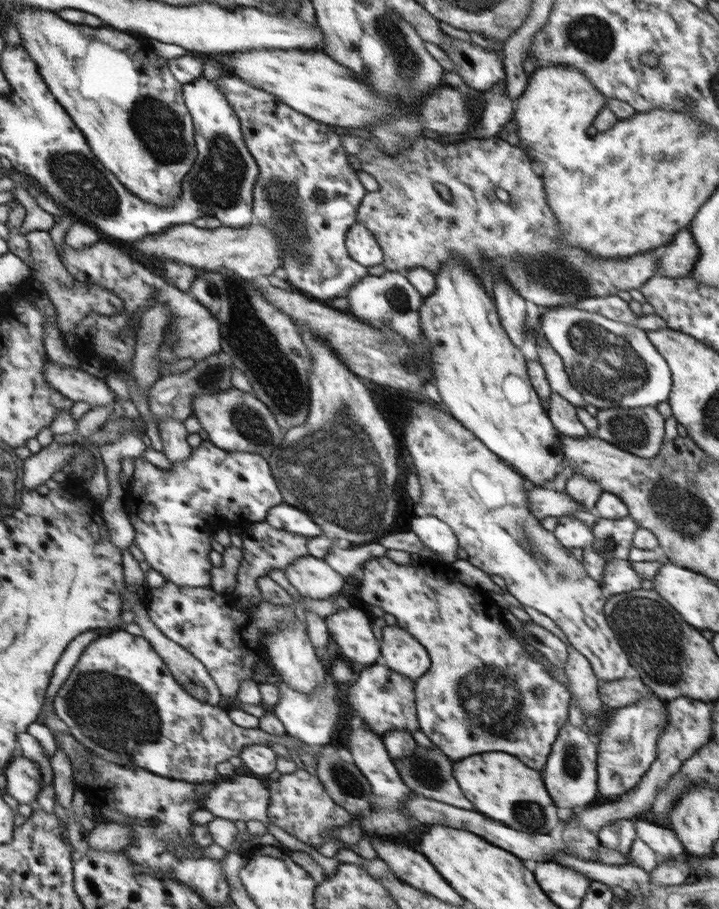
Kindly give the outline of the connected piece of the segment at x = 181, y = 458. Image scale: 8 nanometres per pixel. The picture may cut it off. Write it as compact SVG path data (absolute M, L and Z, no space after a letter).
M170 418L159 424L159 433L164 444L164 453L172 462L186 462L192 458L195 448L190 444L191 435L182 420Z

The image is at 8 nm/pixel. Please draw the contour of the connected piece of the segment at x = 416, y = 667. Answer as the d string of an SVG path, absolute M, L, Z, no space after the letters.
M398 624L383 628L382 658L387 666L414 682L432 666L425 645Z

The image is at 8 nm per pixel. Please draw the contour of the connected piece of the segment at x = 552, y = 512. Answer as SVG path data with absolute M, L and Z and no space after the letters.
M534 488L534 510L531 510L539 518L545 519L547 516L572 517L578 511L586 511L584 507L576 503L572 497L564 492L556 492L553 488Z

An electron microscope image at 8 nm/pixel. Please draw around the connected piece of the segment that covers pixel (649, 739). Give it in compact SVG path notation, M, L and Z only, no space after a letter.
M652 694L648 700L640 700L636 704L628 704L622 708L616 708L608 720L606 726L602 726L598 734L598 788L602 798L616 801L626 792L633 790L645 777L660 754L658 737L662 729L668 725L668 706L666 701Z

